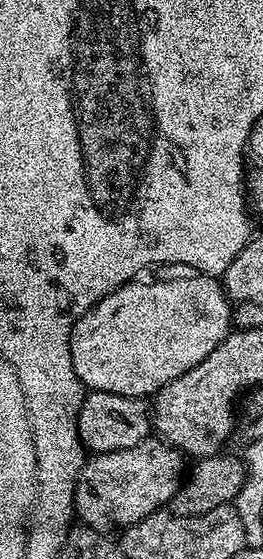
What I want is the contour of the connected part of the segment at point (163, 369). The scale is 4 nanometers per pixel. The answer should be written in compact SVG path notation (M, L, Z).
M186 275L190 277L174 277L171 281L142 281L135 279L127 284L121 285L119 289L114 289L108 295L104 295L99 301L94 302L94 306L77 321L70 332L70 358L74 375L82 380L83 386L90 391L108 391L112 395L124 395L125 397L149 398L157 394L159 389L163 389L172 379L180 379L184 371L192 371L196 363L204 363L216 347L232 331L232 301L228 298L223 289L223 282L214 275Z

